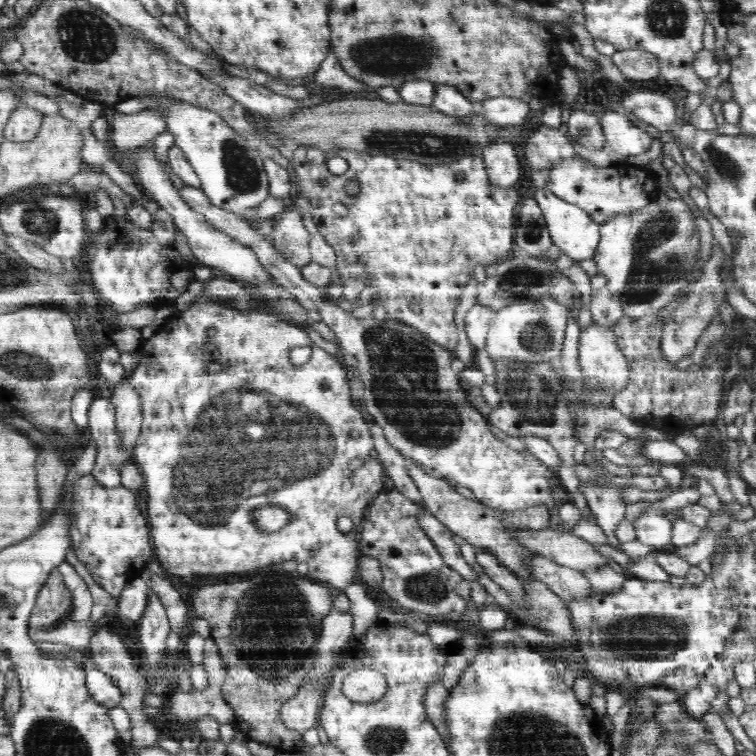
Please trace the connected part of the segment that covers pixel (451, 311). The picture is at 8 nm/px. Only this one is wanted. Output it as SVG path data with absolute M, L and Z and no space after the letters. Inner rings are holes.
M297 146L293 151L290 169L293 180L296 180L295 192L306 196L317 232L336 253L336 274L343 282L344 297L357 306L362 290L373 286L379 292L387 318L426 333L432 342L456 356L459 334L455 325L455 308L476 266L498 264L511 257L518 219L516 212L522 203L519 192L514 188L494 187L488 179L483 157L474 153L449 163L426 165L384 154L340 150L335 154L346 160L348 169L342 175L334 175L326 166L329 155L325 155L321 164L312 164L306 159L308 147ZM458 172L465 174L462 181L455 178ZM354 180L360 190L356 194L348 194L346 184ZM336 203L346 206L346 214L335 214ZM412 304L418 304L420 310L414 312Z

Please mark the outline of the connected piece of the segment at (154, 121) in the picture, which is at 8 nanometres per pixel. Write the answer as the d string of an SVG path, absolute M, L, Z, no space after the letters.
M148 108L134 115L122 115L115 110L109 117L110 144L117 151L132 152L134 148L143 147L147 141L154 141L162 132L167 132L167 123L161 110Z

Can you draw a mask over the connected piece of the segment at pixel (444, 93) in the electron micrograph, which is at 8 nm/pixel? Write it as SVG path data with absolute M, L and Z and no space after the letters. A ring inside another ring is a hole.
M450 85L437 87L432 108L444 115L461 119L464 122L468 122L475 116L471 102L462 96L458 89L454 89L454 86Z

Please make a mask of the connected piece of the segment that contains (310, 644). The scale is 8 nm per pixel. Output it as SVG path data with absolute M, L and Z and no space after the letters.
M262 570L262 574L254 574L254 578L242 578L240 582L204 586L194 596L194 612L210 624L211 637L226 663L228 674L221 694L234 709L234 720L239 730L246 738L288 753L309 753L312 746L304 744L302 734L290 730L282 722L280 709L304 686L308 673L314 666L314 646L320 636L323 619L334 610L335 592L324 583L306 578L308 577L302 578L298 572L282 574L282 570Z

